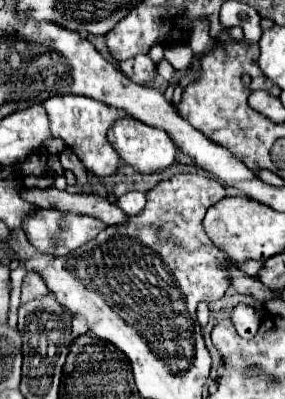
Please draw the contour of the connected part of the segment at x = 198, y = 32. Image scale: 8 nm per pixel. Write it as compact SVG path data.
M204 19L196 21L196 23L194 23L194 31L192 31L192 35L190 35L190 47L192 47L192 51L194 51L198 57L202 57L202 53L214 49L214 45L216 45L216 39L212 39L212 37L208 35L208 25L206 25L206 21L204 21Z

